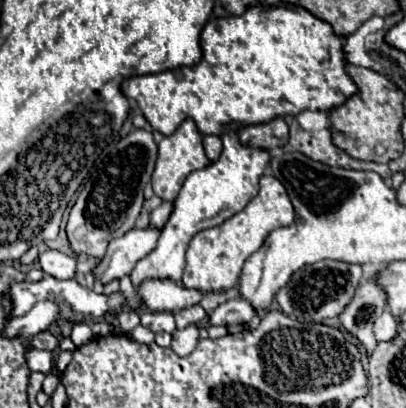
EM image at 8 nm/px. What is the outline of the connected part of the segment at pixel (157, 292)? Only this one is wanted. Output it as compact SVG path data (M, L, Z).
M144 280L138 288L138 296L150 312L176 312L194 306L202 300L200 290L178 286L174 280Z

